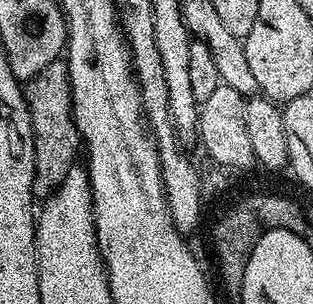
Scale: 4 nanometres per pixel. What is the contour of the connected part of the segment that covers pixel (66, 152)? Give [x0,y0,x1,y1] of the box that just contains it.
[23,58,81,201]

